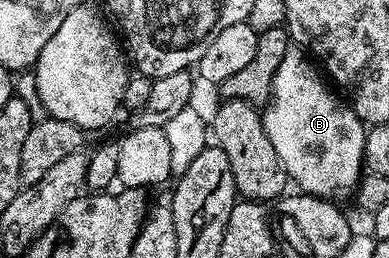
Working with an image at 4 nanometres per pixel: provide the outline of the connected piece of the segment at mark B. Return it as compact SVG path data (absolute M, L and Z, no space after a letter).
M289 48L285 52L277 67L277 76L273 76L271 101L262 115L265 132L273 148L277 148L288 179L294 185L296 182L302 193L343 200L339 198L347 193L348 197L358 187L365 173L363 153L368 127L328 85L316 63L302 49Z

